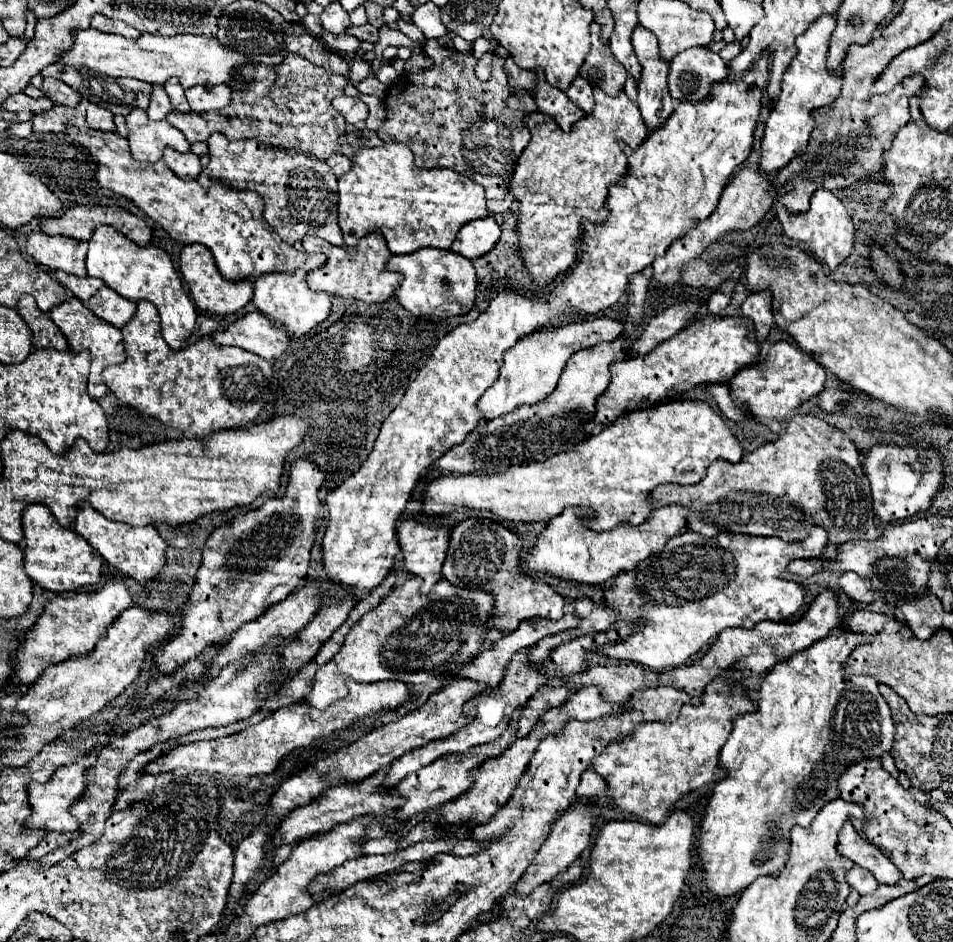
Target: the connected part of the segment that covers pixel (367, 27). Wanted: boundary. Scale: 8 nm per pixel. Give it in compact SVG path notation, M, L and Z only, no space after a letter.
M363 24L363 26L349 26L347 30L351 36L359 38L359 40L367 40L367 42L377 42L377 28L371 24Z

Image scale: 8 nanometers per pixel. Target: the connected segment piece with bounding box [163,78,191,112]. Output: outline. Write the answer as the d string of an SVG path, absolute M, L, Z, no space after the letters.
M169 78L165 84L163 84L167 96L171 98L171 104L175 110L179 112L189 112L189 104L187 104L187 98L185 98L185 88L181 86L181 82L177 78Z

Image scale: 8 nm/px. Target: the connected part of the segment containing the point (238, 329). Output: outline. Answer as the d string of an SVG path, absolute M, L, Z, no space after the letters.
M251 312L235 320L227 330L213 332L213 340L219 346L239 346L265 360L273 360L289 346L289 336L283 328L277 328L265 314Z

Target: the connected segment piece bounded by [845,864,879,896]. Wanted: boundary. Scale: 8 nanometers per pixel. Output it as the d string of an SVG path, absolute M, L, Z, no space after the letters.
M857 864L845 874L845 880L847 880L847 884L849 884L853 890L857 890L861 896L875 892L877 886L879 886L877 880L875 880L865 868L861 868L861 866L857 866Z

